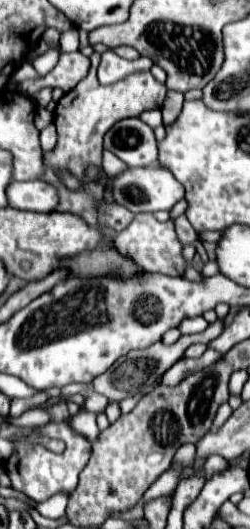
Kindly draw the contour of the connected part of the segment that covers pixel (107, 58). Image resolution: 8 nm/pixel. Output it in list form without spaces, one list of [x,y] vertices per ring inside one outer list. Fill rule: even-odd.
[[[106,50],[102,54],[102,62],[98,66],[98,80],[102,84],[114,84],[118,80],[122,80],[124,76],[132,74],[132,72],[142,72],[142,70],[150,70],[152,68],[152,60],[150,58],[138,58],[138,60],[124,60],[118,54],[114,54],[112,50]]]

